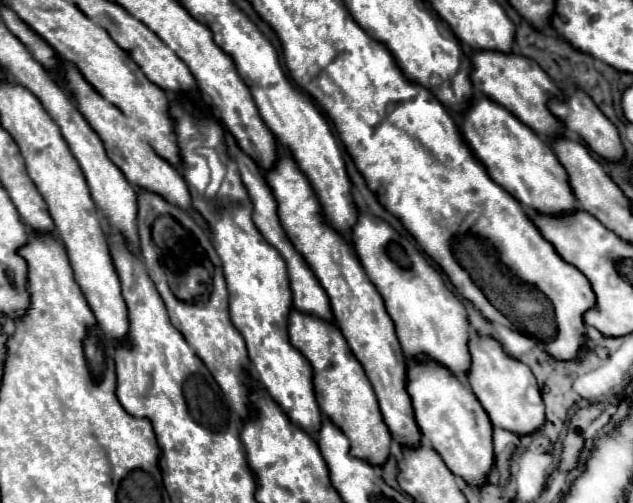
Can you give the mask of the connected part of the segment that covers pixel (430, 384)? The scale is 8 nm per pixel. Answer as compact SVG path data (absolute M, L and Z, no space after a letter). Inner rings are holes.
M417 358L407 366L407 392L411 396L423 440L441 454L453 474L461 476L469 484L483 484L493 466L493 424L467 382L439 362Z

